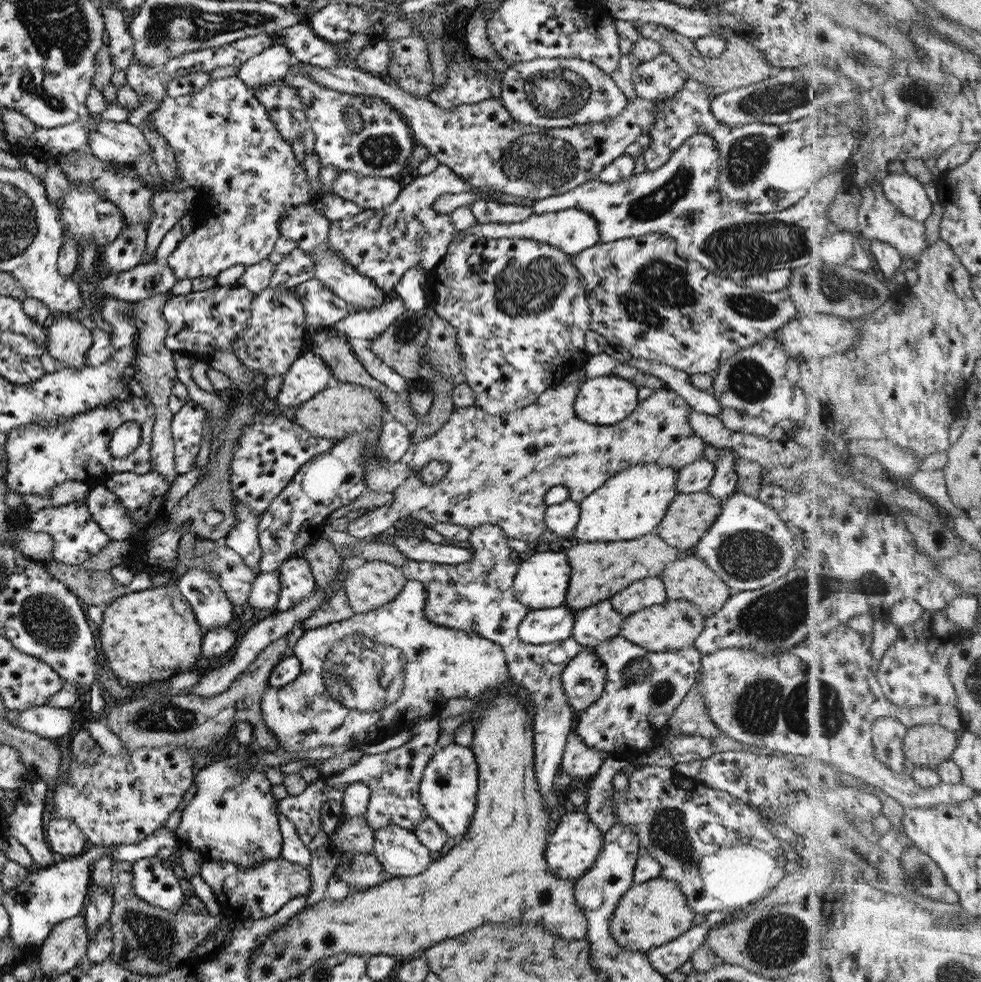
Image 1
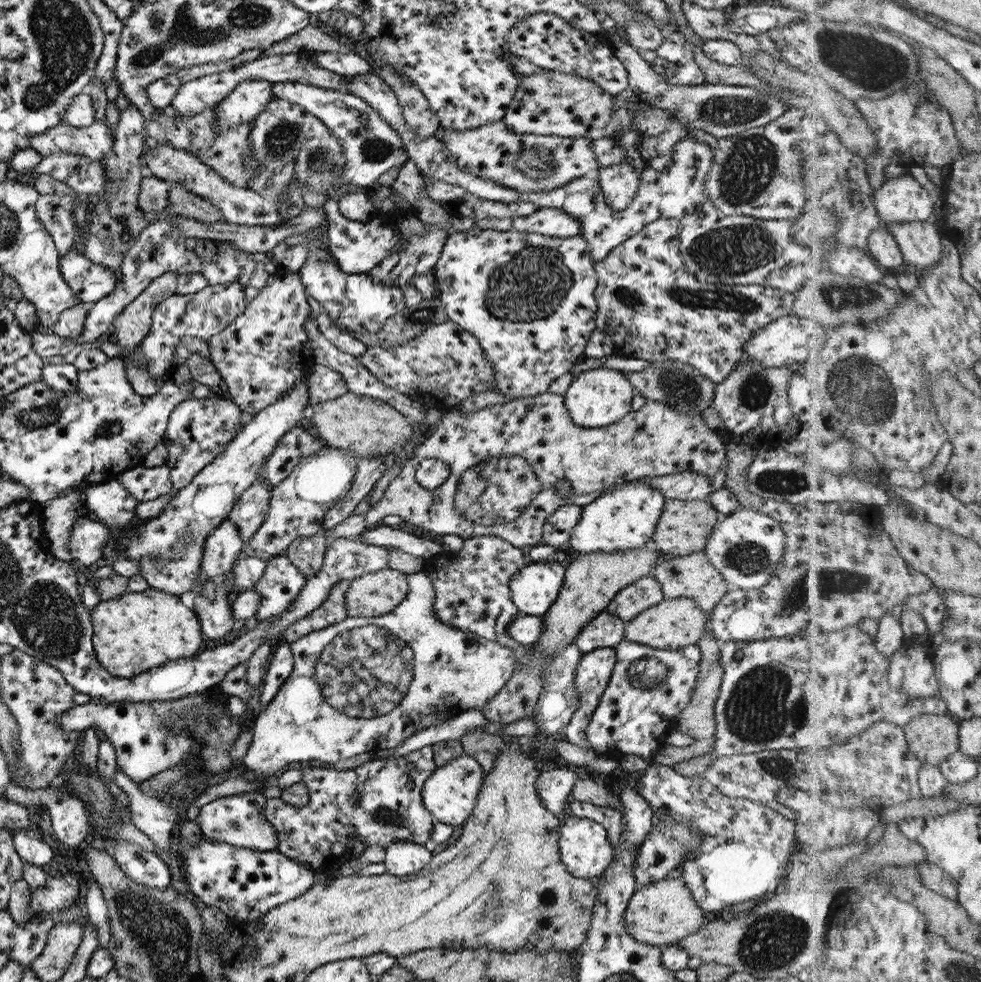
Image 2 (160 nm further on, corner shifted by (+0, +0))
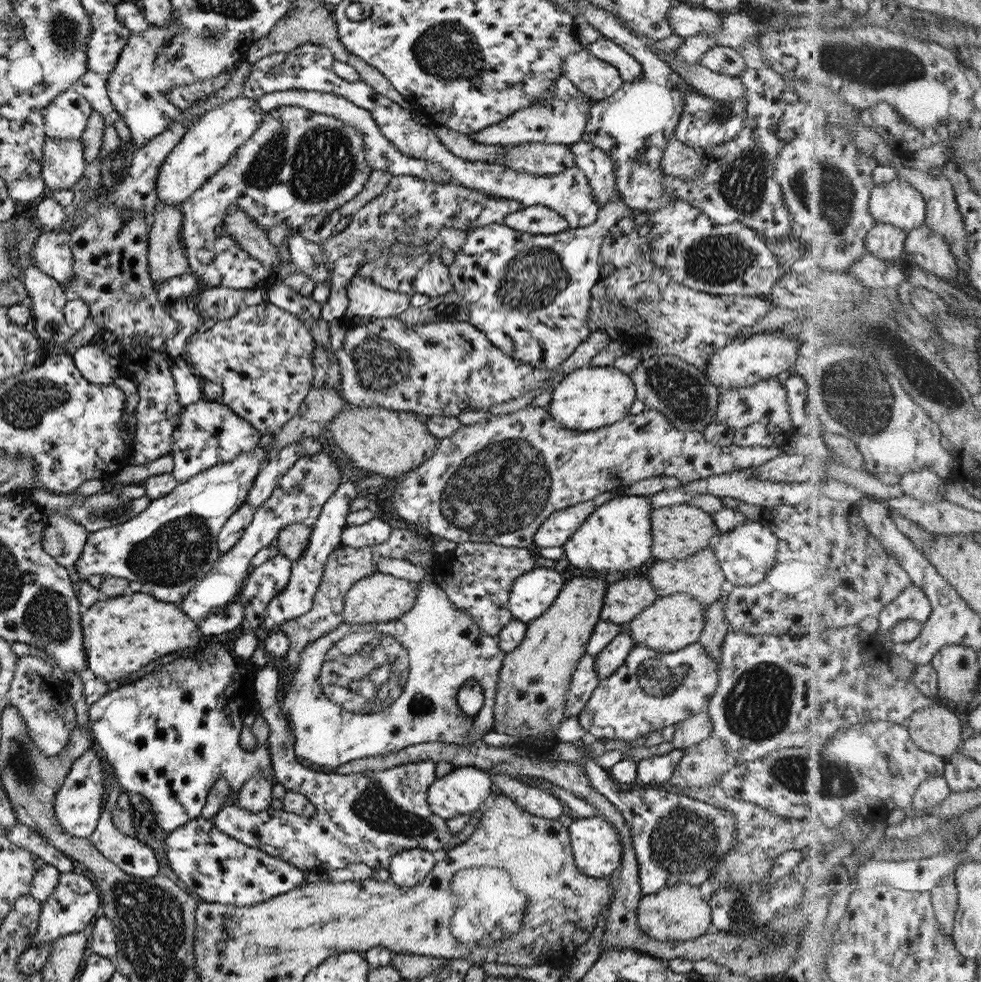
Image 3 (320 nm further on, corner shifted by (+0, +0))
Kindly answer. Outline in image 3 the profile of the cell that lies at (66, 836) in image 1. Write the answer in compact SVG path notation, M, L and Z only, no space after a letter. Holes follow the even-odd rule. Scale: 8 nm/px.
M89 746L81 756L71 763L70 769L55 793L54 814L61 828L71 836L88 838L94 831L100 817L103 802L107 796L106 773L103 761L95 746Z

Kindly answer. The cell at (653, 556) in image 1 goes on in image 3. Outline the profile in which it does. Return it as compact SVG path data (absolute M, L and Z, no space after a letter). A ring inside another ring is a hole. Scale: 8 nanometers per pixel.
M584 574L572 577L561 587L553 604L541 616L526 625L523 640L503 657L497 679L491 730L503 732L509 736L538 738L536 743L525 743L537 752L544 749L550 750L559 742L551 736L550 729L568 718L565 710L567 689L569 689L567 685L577 661L586 653L585 645L592 633L592 628L598 621L602 596L607 585L603 579L588 577Z

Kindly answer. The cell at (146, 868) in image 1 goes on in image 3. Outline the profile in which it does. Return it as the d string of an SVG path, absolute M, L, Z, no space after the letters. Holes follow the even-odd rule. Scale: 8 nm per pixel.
M106 777L105 789L107 790L107 796L103 802L100 817L88 839L97 851L109 862L118 866L125 874L143 879L154 877L158 874L157 870L159 870L159 862L155 858L155 851L139 842L138 839L119 832L112 823L112 811L116 808L116 800L120 792L118 782Z

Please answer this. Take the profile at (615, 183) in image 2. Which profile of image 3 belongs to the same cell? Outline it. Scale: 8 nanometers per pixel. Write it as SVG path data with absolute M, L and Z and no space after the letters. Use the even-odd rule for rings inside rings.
M620 194L610 198L609 202L606 202L601 209L597 219L592 225L585 225L584 227L574 229L565 229L563 232L554 235L532 235L528 232L521 232L507 228L502 223L488 224L487 226L476 228L467 233L465 243L463 247L459 249L455 254L455 259L451 265L445 267L445 270L449 273L449 280L452 286L451 292L456 295L461 295L468 302L468 319L469 324L472 324L478 331L481 331L487 340L495 347L500 348L501 352L506 355L512 356L513 360L520 360L523 364L535 367L536 369L549 369L550 371L557 370L561 366L562 362L575 350L578 344L581 344L590 334L590 330L586 325L587 311L589 310L590 288L598 281L600 274L597 268L599 268L599 247L602 238L606 235L606 232L619 220L626 217L628 212L631 211L621 199Z

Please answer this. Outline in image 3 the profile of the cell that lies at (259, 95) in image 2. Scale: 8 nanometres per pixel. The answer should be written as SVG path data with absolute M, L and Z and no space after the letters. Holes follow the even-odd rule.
M236 96L227 102L218 104L215 108L204 112L198 119L194 120L182 137L170 148L159 166L155 183L156 200L165 205L179 208L184 200L187 200L206 180L209 180L215 172L227 164L234 150L241 146L260 123L263 110L256 105L256 99L251 100L244 96Z

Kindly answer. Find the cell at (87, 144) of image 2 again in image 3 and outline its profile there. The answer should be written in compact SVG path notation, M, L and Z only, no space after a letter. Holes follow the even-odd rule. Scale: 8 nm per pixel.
M46 138L42 148L40 179L45 195L70 189L83 177L83 145L77 140Z

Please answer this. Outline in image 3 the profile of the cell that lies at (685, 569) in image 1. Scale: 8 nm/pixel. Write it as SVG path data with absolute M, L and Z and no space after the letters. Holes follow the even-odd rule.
M711 547L700 549L697 553L681 560L654 560L648 564L646 579L649 581L655 596L667 596L676 592L690 594L703 609L712 602L725 596L721 589L724 581L723 573L718 565L718 560Z

